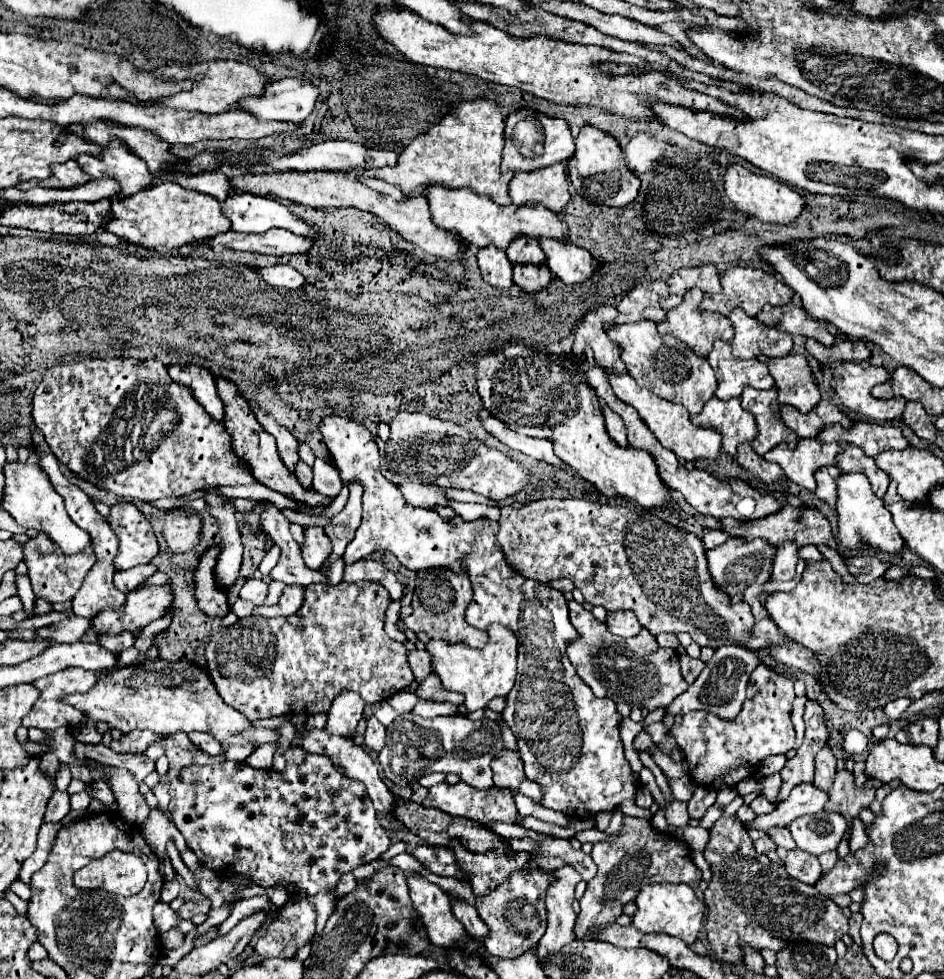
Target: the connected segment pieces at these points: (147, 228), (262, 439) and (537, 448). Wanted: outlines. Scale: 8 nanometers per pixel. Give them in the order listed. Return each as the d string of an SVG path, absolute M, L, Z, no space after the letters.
M165 181L151 187L151 191L139 191L139 195L131 195L127 199L111 199L111 221L103 223L103 229L117 237L127 237L136 245L165 245L175 249L191 241L229 231L229 219L223 217L217 199L197 191L187 191L175 181Z
M217 377L217 391L219 391L219 397L223 399L225 403L225 419L223 419L223 425L225 425L225 431L231 435L233 439L233 447L235 451L239 453L239 457L247 459L245 463L251 467L251 473L255 475L255 479L267 487L271 487L273 491L279 491L295 501L301 501L301 503L307 503L311 507L317 507L317 505L329 505L331 501L323 495L319 495L317 491L307 491L299 485L297 477L283 465L283 461L279 461L279 453L277 453L277 445L275 445L275 439L263 431L263 425L255 419L255 413L251 411L249 403L237 393L235 385L227 379L221 379Z
M483 409L483 411L479 413L479 417L481 417L481 421L483 421L483 427L485 427L495 439L499 439L503 445L507 445L509 449L521 451L521 453L525 453L525 455L531 457L531 459L545 461L545 463L549 463L549 465L563 467L563 461L555 455L555 451L553 451L549 439L533 439L533 437L519 435L519 433L511 431L505 423L501 423L497 417L493 417L487 409Z

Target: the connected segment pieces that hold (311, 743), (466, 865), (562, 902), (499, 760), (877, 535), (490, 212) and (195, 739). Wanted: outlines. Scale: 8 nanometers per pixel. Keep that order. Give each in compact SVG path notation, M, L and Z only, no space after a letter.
M317 729L317 731L311 731L307 737L303 737L301 741L301 747L307 749L309 753L317 753L317 755L327 755L333 763L335 763L335 769L337 771L343 771L343 775L347 775L349 779L355 779L355 781L361 781L367 791L369 791L369 797L375 805L377 811L381 813L389 813L391 815L391 807L393 807L393 795L391 791L387 789L387 785L381 781L379 777L379 765L373 761L373 757L365 751L365 747L361 745L355 745L353 739L343 739L343 737L337 737L337 735L329 735L325 729Z
M451 843L451 849L457 857L457 865L463 873L467 873L475 895L487 895L495 891L499 883L507 881L513 871L523 869L531 859L531 853L527 851L519 851L515 855L499 855L499 851L471 855L463 843Z
M561 867L553 871L553 875L557 881L547 889L545 899L549 911L547 931L535 949L535 955L541 961L573 941L573 925L577 919L571 903L575 899L575 885L581 881L581 875L573 867Z
M501 751L491 763L491 767L493 767L495 787L519 791L519 785L527 779L523 771L523 761L511 751Z
M841 473L837 479L839 485L839 501L837 501L837 515L839 515L839 543L843 549L859 553L863 547L873 547L881 553L899 557L903 551L903 539L899 537L891 513L885 509L883 501L873 495L871 483L863 473Z
M429 187L427 199L431 205L431 217L435 223L447 231L457 231L463 241L471 247L487 247L495 245L497 249L505 251L517 237L531 237L531 239L557 239L557 241L569 241L567 223L559 219L557 213L553 213L547 207L539 205L507 205L499 207L489 197L477 195L469 189L445 189L445 187Z
M191 733L189 735L189 739L191 739L191 743L195 745L195 747L199 747L203 753L207 753L207 755L221 755L221 743L213 737L213 735L209 735L209 733Z

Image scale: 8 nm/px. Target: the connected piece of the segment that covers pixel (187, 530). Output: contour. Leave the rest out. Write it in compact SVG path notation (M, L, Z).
M173 509L165 517L163 535L169 545L169 551L175 547L189 551L199 541L199 531L201 531L201 519L197 515L191 515L189 511L179 513L177 509Z

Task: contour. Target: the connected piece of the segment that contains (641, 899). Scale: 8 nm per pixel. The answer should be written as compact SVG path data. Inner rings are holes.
M655 883L643 885L637 899L637 913L633 915L633 925L643 933L665 933L671 937L679 937L687 945L697 941L697 935L703 927L705 919L705 903L697 899L695 891L689 885L673 885L673 883Z

